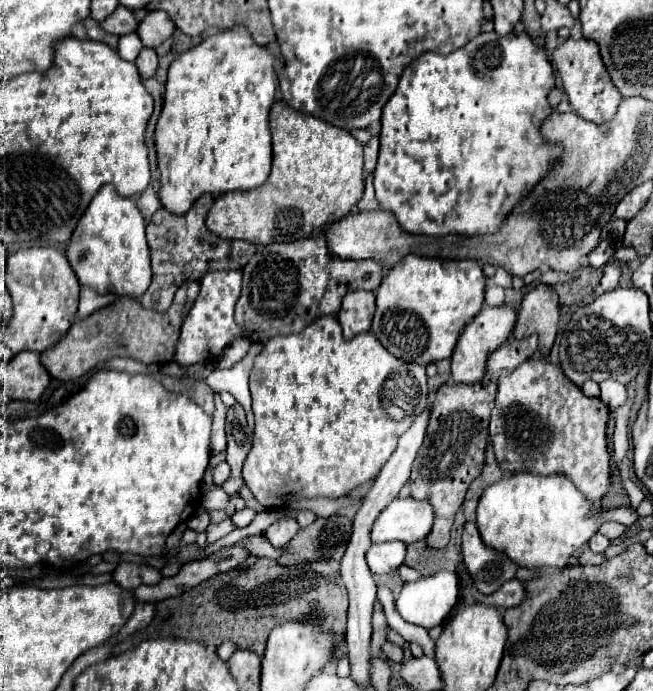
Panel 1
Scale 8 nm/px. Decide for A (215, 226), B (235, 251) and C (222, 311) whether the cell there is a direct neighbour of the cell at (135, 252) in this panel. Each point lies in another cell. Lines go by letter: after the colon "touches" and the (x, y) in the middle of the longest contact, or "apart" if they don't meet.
A: apart
B: touches (150, 260)
C: apart

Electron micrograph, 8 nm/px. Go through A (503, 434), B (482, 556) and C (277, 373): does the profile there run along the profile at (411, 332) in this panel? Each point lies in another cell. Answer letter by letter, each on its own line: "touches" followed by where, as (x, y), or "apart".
A: apart
B: apart
C: touches (392, 354)

